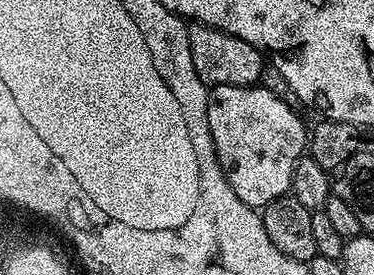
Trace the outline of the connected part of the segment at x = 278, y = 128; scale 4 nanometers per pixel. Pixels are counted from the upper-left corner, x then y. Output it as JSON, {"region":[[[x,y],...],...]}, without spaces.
{"region":[[[219,85],[208,92],[206,111],[203,114],[204,126],[209,126],[209,139],[213,142],[213,151],[217,154],[217,163],[221,166],[220,174],[229,187],[248,207],[262,209],[267,203],[273,202],[281,194],[289,191],[293,167],[297,160],[307,151],[307,127],[305,123],[289,108],[286,100],[275,97],[265,87],[254,85]]]}

